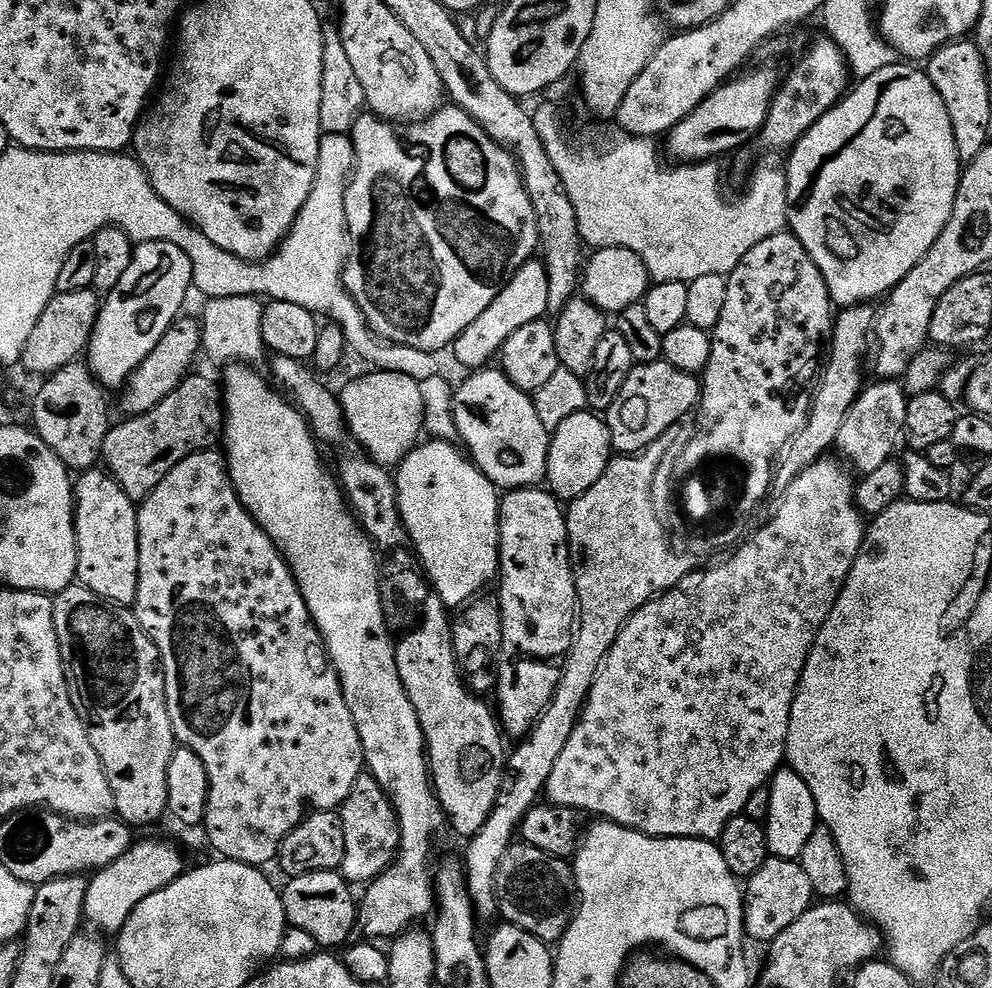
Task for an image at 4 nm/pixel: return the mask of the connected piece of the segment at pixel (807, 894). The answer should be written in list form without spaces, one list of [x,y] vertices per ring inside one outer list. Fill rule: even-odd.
[[[771,857],[753,876],[747,877],[744,897],[744,931],[756,940],[771,942],[786,930],[786,926],[798,922],[802,914],[814,903],[814,893],[806,870],[802,870],[799,859],[783,860]]]

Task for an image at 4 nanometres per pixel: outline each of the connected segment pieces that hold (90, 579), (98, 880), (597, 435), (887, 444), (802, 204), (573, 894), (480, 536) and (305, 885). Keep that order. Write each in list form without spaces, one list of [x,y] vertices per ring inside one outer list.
[[[99,467],[89,468],[75,481],[76,493],[76,549],[78,566],[76,580],[85,588],[98,594],[98,598],[108,600],[111,604],[132,606],[138,594],[138,522],[136,521],[137,505],[128,497],[126,490],[107,471]]]
[[[139,839],[126,850],[126,854],[122,854],[122,858],[111,860],[105,868],[99,869],[88,880],[84,903],[87,923],[101,928],[101,930],[96,929],[101,933],[119,934],[126,926],[130,914],[134,914],[139,904],[146,902],[150,894],[158,894],[158,890],[170,886],[184,875],[185,871],[184,856],[174,845],[167,844],[164,840],[140,841]]]
[[[585,410],[574,414],[573,417],[566,419],[566,422],[562,423],[562,426],[558,426],[554,433],[554,439],[550,444],[551,491],[561,501],[571,502],[577,500],[579,496],[586,494],[586,490],[590,490],[590,486],[594,486],[594,482],[598,482],[598,478],[602,478],[602,474],[606,470],[609,460],[613,459],[613,456],[612,439],[610,438],[610,430],[607,423],[592,410]]]
[[[880,378],[875,382],[877,384],[869,383],[854,406],[850,406],[850,414],[846,414],[846,422],[842,422],[842,430],[838,430],[835,442],[835,447],[840,448],[839,455],[860,474],[878,470],[878,466],[890,462],[897,455],[896,451],[906,444],[904,427],[910,397],[899,379]]]
[[[897,62],[889,68],[878,70],[874,74],[863,77],[860,85],[853,87],[840,103],[833,106],[825,116],[814,125],[796,144],[796,147],[787,157],[786,175],[788,178],[788,228],[814,258],[816,265],[824,275],[828,292],[832,295],[833,305],[837,309],[855,308],[867,305],[869,302],[879,301],[881,297],[892,291],[926,258],[928,251],[938,242],[946,222],[950,222],[950,214],[954,210],[954,202],[958,194],[958,186],[962,175],[962,161],[958,154],[958,146],[954,142],[954,126],[950,122],[950,114],[944,105],[940,92],[930,82],[927,71],[918,69],[908,62]]]
[[[523,842],[513,843],[512,849],[502,858],[502,866],[496,879],[498,912],[507,923],[534,934],[545,944],[555,945],[566,934],[574,915],[574,901],[577,899],[576,873],[567,859],[551,856],[534,846]]]
[[[432,440],[429,444],[423,444],[424,443],[421,443],[419,446],[413,448],[412,451],[400,461],[398,467],[395,469],[394,477],[397,488],[397,504],[400,507],[401,521],[404,523],[405,530],[408,532],[411,547],[414,549],[422,565],[431,587],[434,589],[434,592],[442,598],[442,602],[445,603],[447,609],[460,610],[469,602],[475,601],[477,597],[483,593],[480,591],[482,591],[491,580],[493,583],[493,581],[497,579],[500,571],[500,502],[502,496],[496,485],[490,482],[490,478],[486,478],[486,474],[483,470],[476,467],[459,447],[456,449],[454,445],[447,444],[444,440]]]
[[[339,871],[308,872],[291,877],[282,889],[289,925],[317,940],[324,947],[321,949],[336,950],[336,947],[347,945],[353,939],[352,931],[358,928],[358,900],[352,897],[352,892],[353,885]]]

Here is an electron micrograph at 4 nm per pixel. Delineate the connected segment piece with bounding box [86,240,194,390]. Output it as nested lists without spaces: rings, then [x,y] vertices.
[[[151,240],[135,245],[130,270],[119,276],[114,290],[107,293],[86,349],[86,363],[97,382],[108,390],[120,390],[127,385],[168,327],[181,315],[180,307],[193,284],[190,258],[174,242]]]

